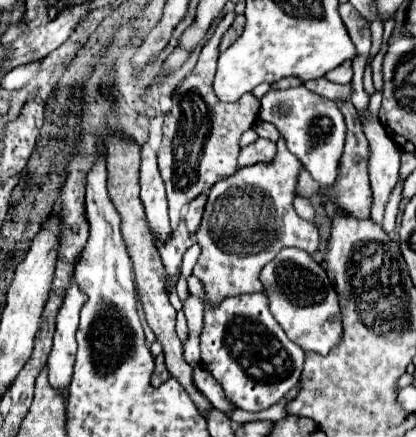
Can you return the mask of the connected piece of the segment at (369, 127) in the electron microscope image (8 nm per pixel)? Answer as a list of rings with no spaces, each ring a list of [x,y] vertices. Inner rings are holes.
[[[365,112],[363,132],[369,140],[369,176],[371,176],[371,190],[373,190],[373,206],[371,218],[383,222],[385,204],[399,180],[399,148],[393,144],[385,128],[377,118],[371,118]]]

